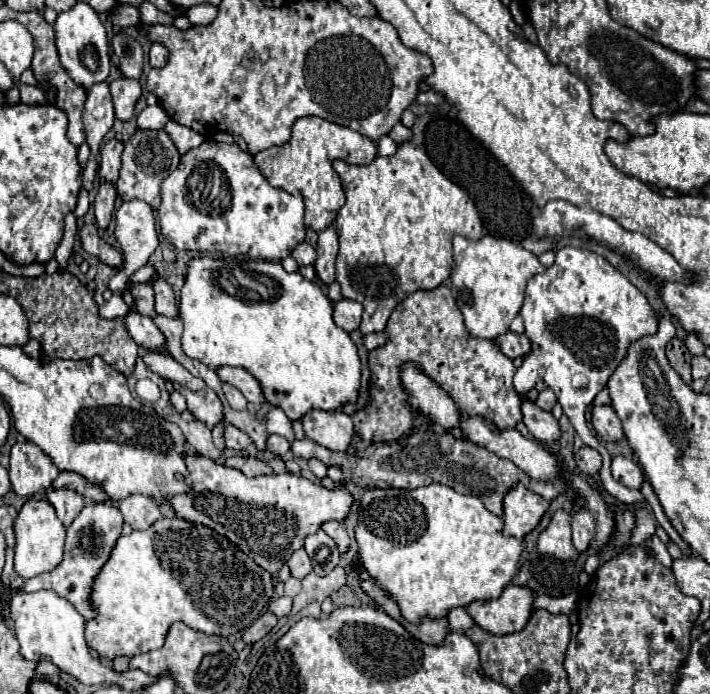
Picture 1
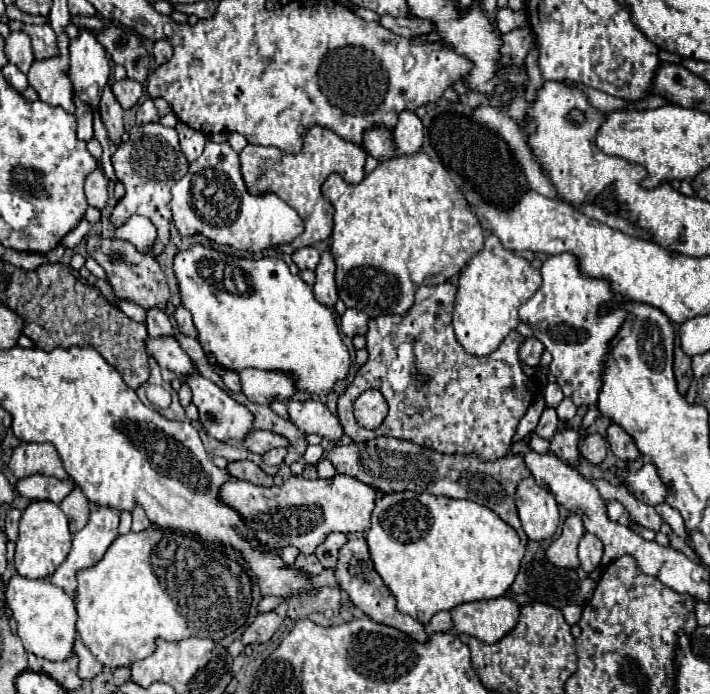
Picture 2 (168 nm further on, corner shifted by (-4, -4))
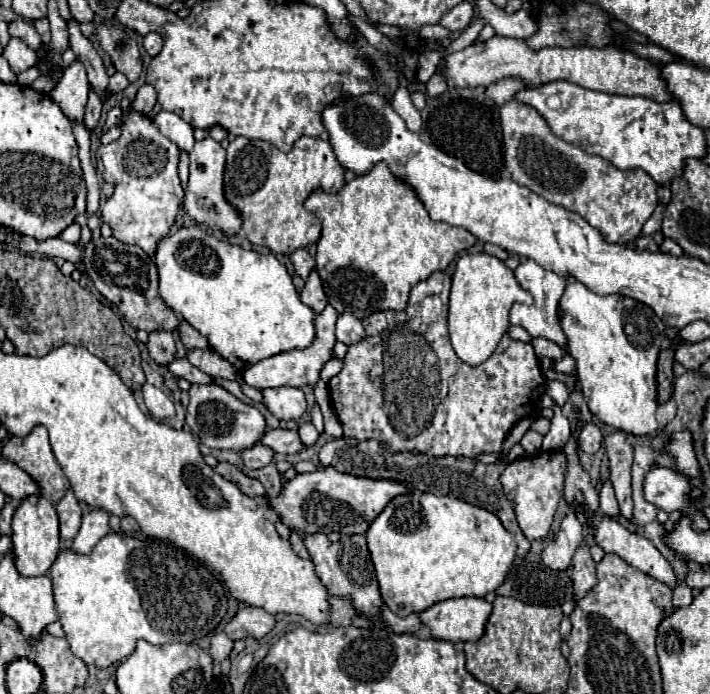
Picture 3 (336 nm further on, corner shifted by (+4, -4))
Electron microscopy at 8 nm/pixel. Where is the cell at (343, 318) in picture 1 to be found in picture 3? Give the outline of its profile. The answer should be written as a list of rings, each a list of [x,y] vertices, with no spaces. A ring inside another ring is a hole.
[[[339,314],[339,320],[337,320],[337,340],[351,346],[351,344],[357,344],[365,338],[365,330],[363,330],[363,324],[353,316],[353,314]]]

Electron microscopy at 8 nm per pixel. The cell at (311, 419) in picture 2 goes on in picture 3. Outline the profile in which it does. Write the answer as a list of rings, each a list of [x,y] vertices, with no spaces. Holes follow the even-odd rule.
[[[281,386],[281,388],[267,388],[261,390],[263,394],[263,404],[271,414],[275,414],[279,420],[301,420],[303,414],[307,412],[307,402],[305,394],[301,388],[293,386]]]

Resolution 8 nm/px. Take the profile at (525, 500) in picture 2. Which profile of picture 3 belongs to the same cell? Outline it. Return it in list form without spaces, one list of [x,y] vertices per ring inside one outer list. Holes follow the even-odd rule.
[[[557,450],[557,452],[537,452],[533,456],[517,458],[515,462],[509,462],[507,468],[503,470],[499,478],[503,492],[511,500],[517,514],[517,522],[523,534],[527,536],[527,540],[541,540],[549,534],[553,524],[553,514],[563,496],[565,468],[567,468],[567,454]]]

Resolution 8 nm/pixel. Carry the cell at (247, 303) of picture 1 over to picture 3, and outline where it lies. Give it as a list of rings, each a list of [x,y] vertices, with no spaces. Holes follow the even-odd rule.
[[[199,226],[179,228],[175,234],[159,240],[155,250],[155,266],[159,272],[159,296],[181,318],[185,318],[195,330],[209,338],[209,346],[229,360],[237,372],[261,362],[263,358],[289,352],[295,348],[307,348],[315,338],[315,314],[307,308],[293,286],[285,266],[273,256],[257,250],[245,250],[227,240],[219,240]]]

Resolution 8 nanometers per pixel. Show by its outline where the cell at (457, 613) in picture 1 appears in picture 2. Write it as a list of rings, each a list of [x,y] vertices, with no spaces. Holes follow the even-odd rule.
[[[437,612],[431,622],[425,626],[427,634],[437,634],[437,632],[451,632],[453,630],[453,618],[451,612]]]

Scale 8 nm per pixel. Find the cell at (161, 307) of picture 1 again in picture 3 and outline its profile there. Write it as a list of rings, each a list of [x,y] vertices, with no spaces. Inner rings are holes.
[[[181,320],[181,326],[179,326],[179,336],[181,336],[181,342],[185,344],[187,350],[195,350],[195,348],[207,348],[209,342],[207,342],[207,336],[199,334],[189,322]]]

